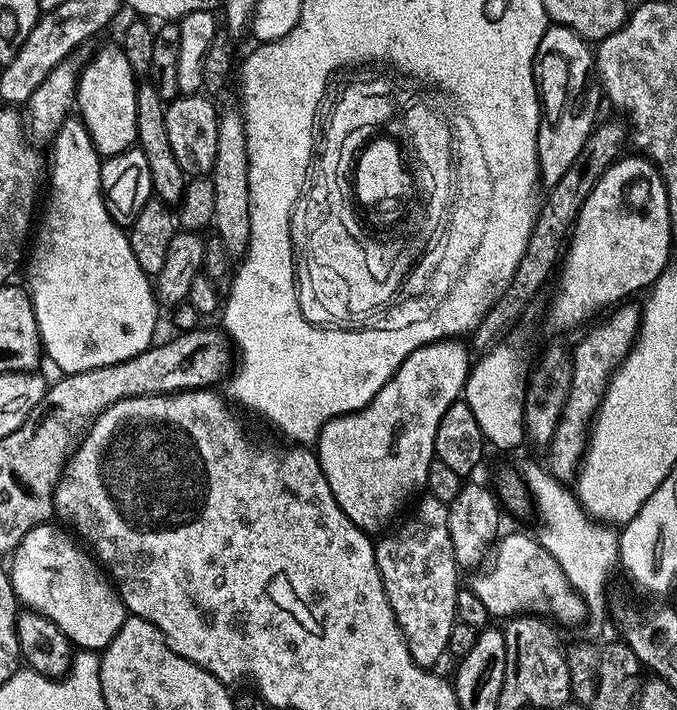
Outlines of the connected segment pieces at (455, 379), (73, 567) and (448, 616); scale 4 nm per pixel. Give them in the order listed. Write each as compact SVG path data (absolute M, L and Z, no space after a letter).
M460 338L443 340L440 343L426 345L422 349L414 351L406 358L406 362L402 362L402 366L396 371L396 377L384 387L383 390L374 398L374 402L370 402L370 406L365 408L363 412L355 412L352 416L339 416L337 420L332 420L320 432L318 441L318 455L320 457L320 465L326 474L326 478L330 482L330 490L334 490L334 498L338 502L338 506L342 506L342 510L346 514L346 518L350 518L350 522L354 522L354 526L358 526L363 532L376 534L379 528L384 528L404 507L409 507L408 499L415 494L419 488L427 485L428 475L430 474L430 466L436 462L436 439L438 438L438 426L442 422L442 418L446 418L446 410L450 410L450 406L454 406L463 397L464 388L467 386L469 372L471 370L471 361L468 362L469 345Z
M44 524L26 534L15 553L16 561L10 564L16 599L25 609L50 618L77 649L100 654L120 633L130 613L99 563L64 532L52 524Z
M425 495L425 500L411 509L412 517L397 530L393 536L376 544L378 570L384 579L384 590L388 595L389 606L396 615L397 626L408 644L408 650L417 667L432 670L443 657L447 657L451 631L458 621L456 618L456 599L462 590L462 584L456 578L458 565L456 551L452 545L452 535L448 530L448 508L432 495Z

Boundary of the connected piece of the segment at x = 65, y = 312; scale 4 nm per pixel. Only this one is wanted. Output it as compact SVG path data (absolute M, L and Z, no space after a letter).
M71 118L61 128L55 143L50 148L52 160L50 156L50 191L46 196L46 204L48 200L48 209L43 209L42 220L44 216L44 225L39 225L38 235L34 240L34 247L30 252L30 263L28 268L28 284L27 291L32 298L32 305L36 311L38 318L38 330L40 331L40 341L44 344L44 350L47 359L53 360L64 376L73 376L74 374L82 374L90 370L98 370L99 368L109 368L110 366L118 366L130 362L134 358L138 358L143 352L153 347L156 336L156 323L160 320L161 305L156 299L153 281L144 273L142 266L138 266L138 258L134 258L134 250L129 233L123 228L119 228L114 222L114 218L110 214L110 210L104 201L104 191L102 190L102 157L100 151L94 146L94 142L88 133L88 127L84 125L83 119Z

